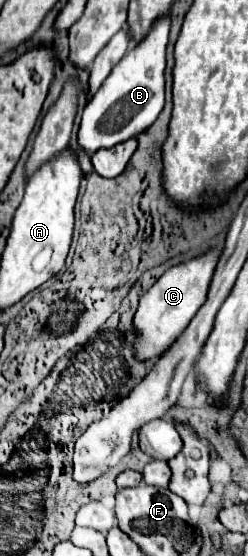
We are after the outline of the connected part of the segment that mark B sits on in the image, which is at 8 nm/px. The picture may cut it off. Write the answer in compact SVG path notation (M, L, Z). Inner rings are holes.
M161 17L145 41L135 49L129 49L111 71L111 77L101 85L99 93L87 103L79 127L79 147L85 153L93 155L99 149L113 147L131 137L137 137L141 131L153 125L165 103L165 47L169 33L169 17Z

